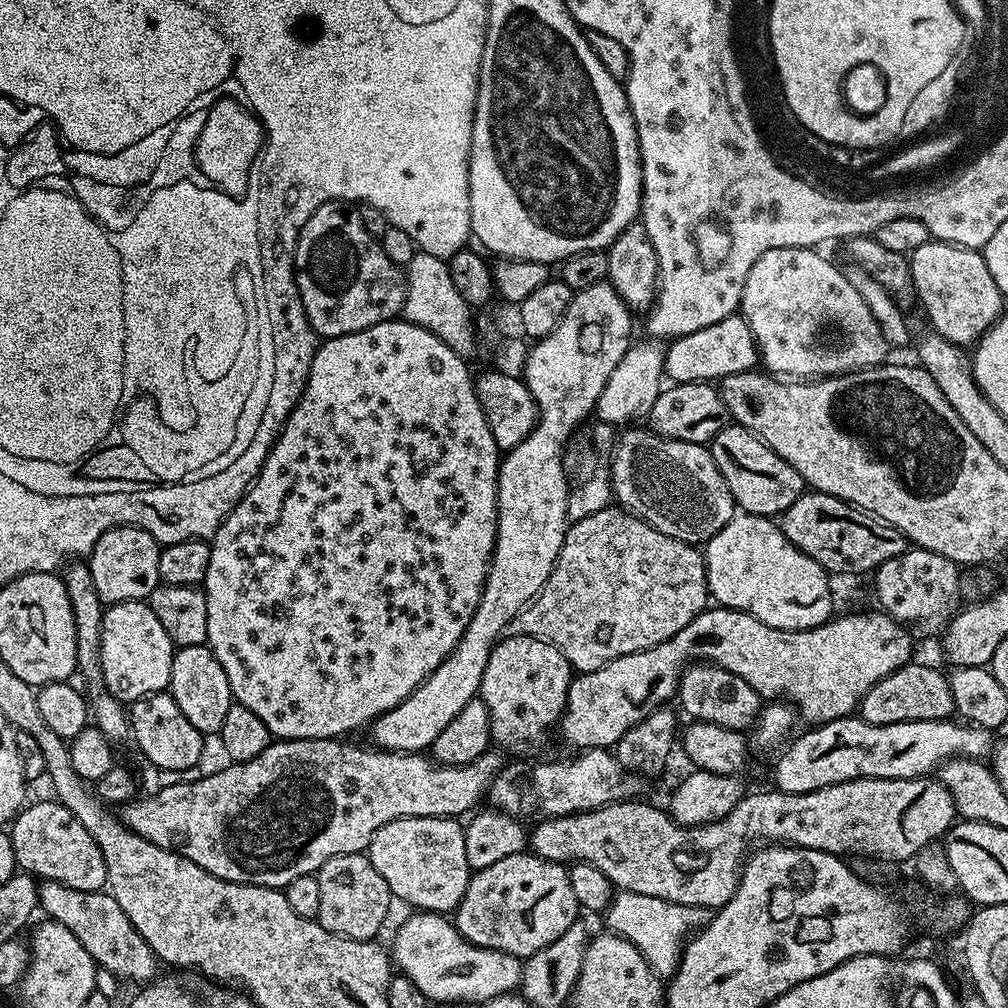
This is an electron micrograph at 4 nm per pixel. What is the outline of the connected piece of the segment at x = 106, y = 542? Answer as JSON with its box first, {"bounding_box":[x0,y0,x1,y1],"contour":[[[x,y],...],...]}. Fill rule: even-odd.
{"bounding_box":[86,524,161,605],"contour":[[[129,524],[121,528],[111,528],[94,542],[94,550],[86,558],[90,578],[94,578],[94,590],[105,605],[121,604],[131,600],[147,601],[160,584],[158,558],[161,545],[146,530],[131,528]]]}

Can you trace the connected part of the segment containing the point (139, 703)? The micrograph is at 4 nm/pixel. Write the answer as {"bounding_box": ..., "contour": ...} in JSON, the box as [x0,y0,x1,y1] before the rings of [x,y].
{"bounding_box":[130,692,205,772],"contour":[[[153,692],[130,704],[130,736],[140,747],[140,752],[160,772],[185,772],[188,768],[197,767],[204,752],[205,733],[194,726],[182,710],[178,710],[178,702],[167,692]]]}

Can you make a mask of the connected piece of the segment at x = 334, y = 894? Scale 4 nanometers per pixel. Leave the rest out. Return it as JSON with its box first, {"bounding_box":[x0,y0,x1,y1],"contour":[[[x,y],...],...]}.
{"bounding_box":[315,852,394,940],"contour":[[[355,852],[335,856],[327,860],[315,875],[320,888],[320,909],[315,920],[330,930],[330,934],[351,940],[376,940],[388,911],[394,905],[394,897],[386,886],[386,878],[374,870],[367,855]]]}

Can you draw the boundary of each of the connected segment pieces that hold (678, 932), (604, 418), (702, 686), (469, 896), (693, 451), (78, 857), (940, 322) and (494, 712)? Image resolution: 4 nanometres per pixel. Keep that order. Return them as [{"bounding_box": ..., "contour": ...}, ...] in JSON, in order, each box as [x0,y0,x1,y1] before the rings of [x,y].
[{"bounding_box":[606,891,710,978],"contour":[[[617,891],[606,911],[607,927],[616,935],[626,938],[646,958],[646,962],[661,978],[671,977],[680,965],[686,941],[710,919],[707,908],[682,906],[666,902],[662,898],[650,898],[650,894],[634,894]]]},{"bounding_box":[594,340,664,426],"contour":[[[654,340],[645,341],[640,344],[633,343],[623,355],[622,360],[618,362],[613,373],[610,374],[610,378],[607,379],[606,386],[603,387],[602,394],[599,395],[594,413],[595,419],[599,423],[624,426],[637,421],[634,420],[636,418],[643,419],[653,408],[658,394],[663,391],[664,375],[661,345]]]},{"bounding_box":[678,662,762,733],"contour":[[[697,662],[684,669],[678,689],[679,700],[685,714],[692,716],[688,718],[693,721],[705,720],[707,724],[743,733],[755,725],[762,707],[760,695],[750,682],[742,682],[738,674],[730,674],[730,670],[707,662]]]},{"bounding_box":[454,851,578,958],"contour":[[[527,851],[510,854],[494,866],[473,871],[466,894],[454,913],[457,931],[478,947],[527,958],[550,946],[578,919],[568,868]]]},{"bounding_box":[610,426,738,545],"contour":[[[638,426],[625,427],[621,431],[625,432],[615,437],[611,449],[610,475],[615,503],[670,538],[678,538],[687,544],[703,545],[711,536],[718,534],[722,526],[730,523],[738,512],[736,499],[730,494],[730,486],[726,486],[726,478],[722,478],[722,470],[718,470],[718,462],[714,462],[711,447],[668,440],[664,436],[657,436],[648,426],[634,427]]]},{"bounding_box":[10,799,107,892],"contour":[[[55,799],[40,800],[37,804],[29,803],[16,813],[15,820],[10,824],[10,835],[14,846],[14,858],[16,867],[21,873],[40,880],[53,880],[62,886],[70,886],[74,890],[86,890],[87,892],[101,891],[107,885],[106,862],[102,858],[102,850],[98,850],[98,842],[90,838],[90,830],[66,810]]]},{"bounding_box":[910,239,1005,346],"contour":[[[929,239],[910,253],[912,287],[916,292],[931,327],[951,344],[972,346],[987,332],[1005,307],[1005,297],[998,290],[998,282],[990,278],[988,263],[975,248],[959,248]]]},{"bounding_box":[478,635,573,752],"contour":[[[505,635],[492,648],[478,693],[478,698],[486,702],[486,710],[490,710],[493,741],[500,743],[501,749],[510,748],[514,752],[538,743],[559,725],[573,679],[572,665],[549,640]]]}]

